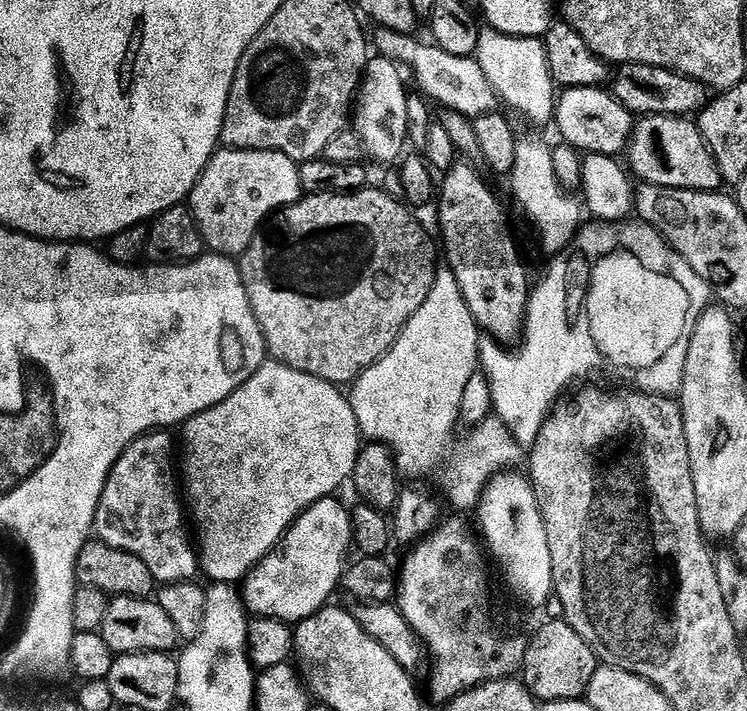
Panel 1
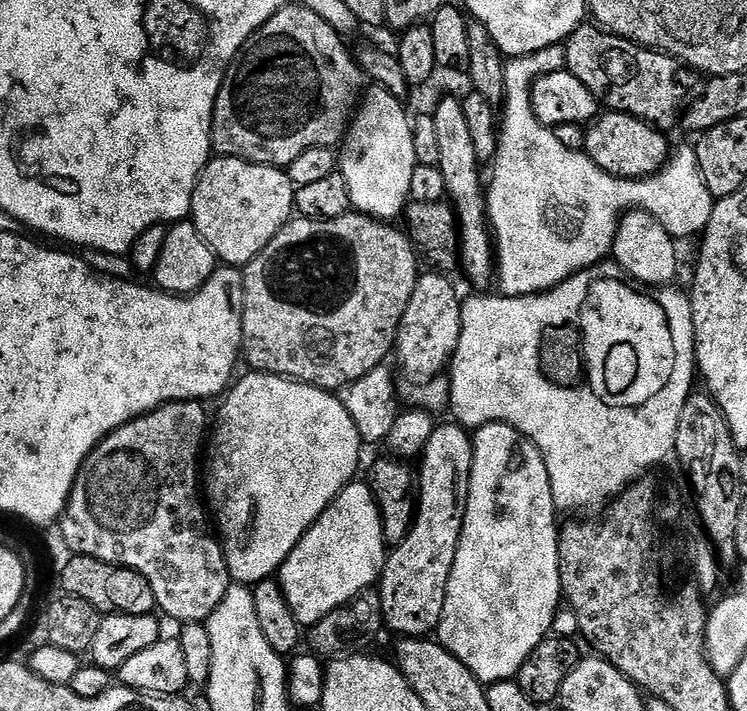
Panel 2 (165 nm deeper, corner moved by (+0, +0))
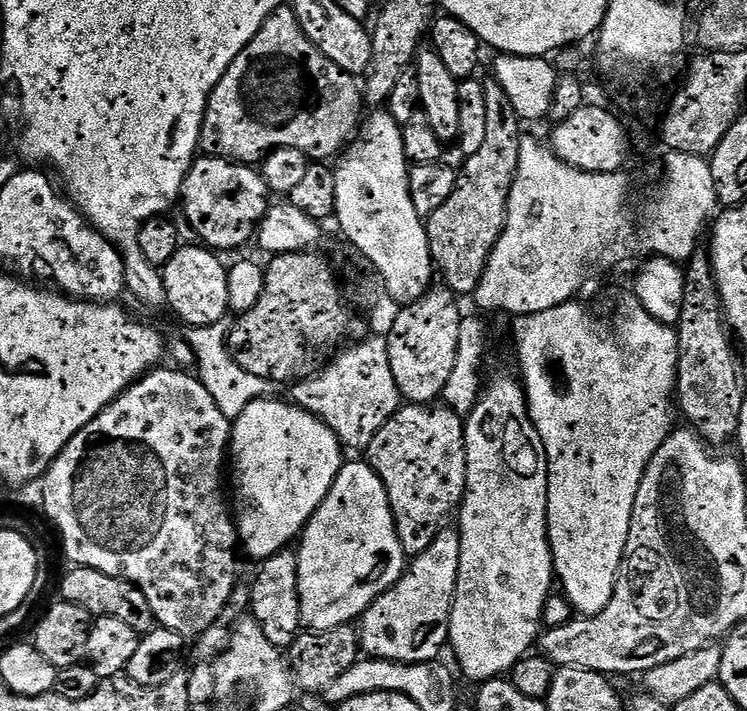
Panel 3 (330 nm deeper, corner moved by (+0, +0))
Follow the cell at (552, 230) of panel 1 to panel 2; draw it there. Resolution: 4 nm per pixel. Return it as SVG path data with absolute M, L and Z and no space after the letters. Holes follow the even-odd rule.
M555 44L525 56L511 57L505 63L506 94L502 105L500 145L491 165L492 184L487 185L488 218L496 246L496 275L498 292L502 296L529 296L550 290L576 272L583 272L595 264L607 261L616 237L620 217L629 210L649 212L673 238L699 237L710 222L714 197L702 178L695 147L680 148L659 172L638 180L625 180L611 176L583 151L575 152L558 142L555 131L540 124L532 109L532 87L539 76L562 72L566 68L566 54Z

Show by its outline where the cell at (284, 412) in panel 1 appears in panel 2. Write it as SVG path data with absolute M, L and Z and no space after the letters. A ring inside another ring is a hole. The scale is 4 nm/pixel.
M255 370L249 371L247 374L249 376L244 376L241 380L239 377L231 385L230 391L223 397L223 400L225 400L224 405L220 408L220 413L214 416L214 427L210 432L210 443L206 448L206 472L208 468L206 504L214 517L214 528L218 533L220 547L224 550L229 577L237 584L254 586L258 582L275 577L279 573L280 567L284 565L286 558L294 550L294 546L298 546L301 538L308 533L308 527L332 505L332 500L346 485L353 483L357 479L356 471L360 468L362 441L355 423L352 421L339 395L322 388L315 388L309 384L299 384L296 380L287 380L284 376L267 376L265 372Z

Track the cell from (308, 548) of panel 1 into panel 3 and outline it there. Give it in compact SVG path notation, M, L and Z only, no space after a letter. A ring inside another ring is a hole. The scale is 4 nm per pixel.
M348 462L340 469L334 486L309 518L299 544L300 622L314 632L359 621L378 596L400 581L406 567L384 483L367 462Z

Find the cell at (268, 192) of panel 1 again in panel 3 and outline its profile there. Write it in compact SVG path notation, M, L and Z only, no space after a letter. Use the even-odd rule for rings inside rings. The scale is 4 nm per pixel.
M204 154L186 174L182 208L184 204L184 216L189 226L201 236L199 239L207 247L213 250L240 248L257 235L261 220L270 207L268 196L268 183L255 167Z

